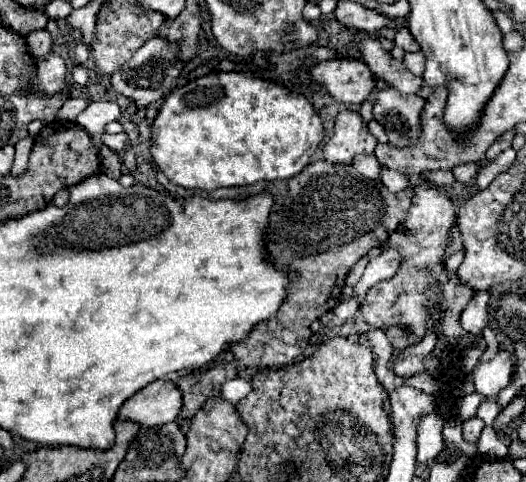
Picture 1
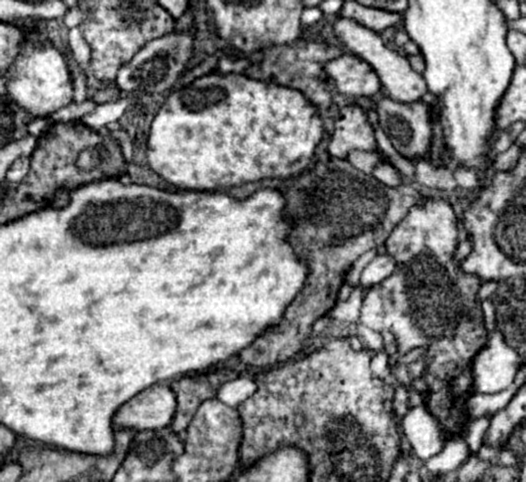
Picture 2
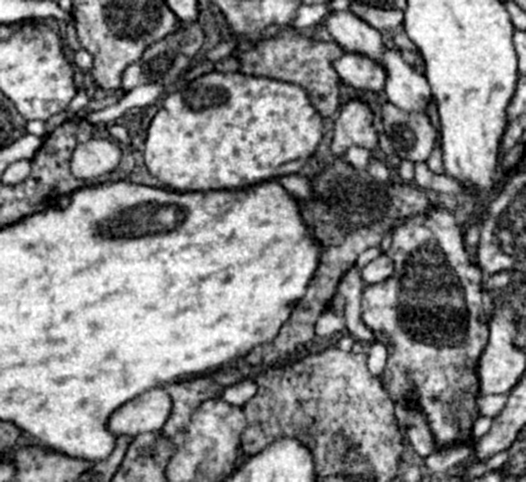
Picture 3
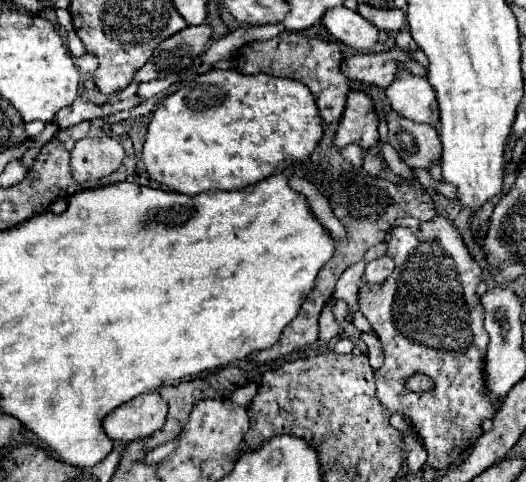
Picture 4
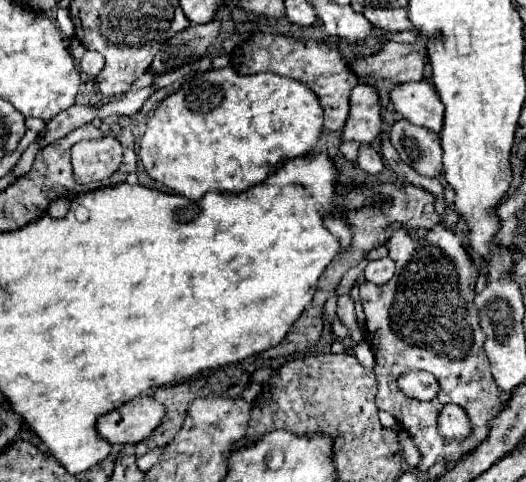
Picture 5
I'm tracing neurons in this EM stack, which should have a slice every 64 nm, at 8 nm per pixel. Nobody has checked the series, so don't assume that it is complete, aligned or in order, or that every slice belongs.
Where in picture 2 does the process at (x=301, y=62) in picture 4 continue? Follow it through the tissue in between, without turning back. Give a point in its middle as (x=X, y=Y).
(x=300, y=67)

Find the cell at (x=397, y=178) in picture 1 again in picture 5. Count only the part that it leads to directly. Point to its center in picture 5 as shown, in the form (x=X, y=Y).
(x=371, y=162)

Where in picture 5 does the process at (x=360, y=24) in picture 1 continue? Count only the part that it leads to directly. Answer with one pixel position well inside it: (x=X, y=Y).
(x=387, y=20)

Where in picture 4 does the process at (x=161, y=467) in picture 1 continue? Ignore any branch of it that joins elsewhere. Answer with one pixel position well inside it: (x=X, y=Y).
(x=134, y=475)

